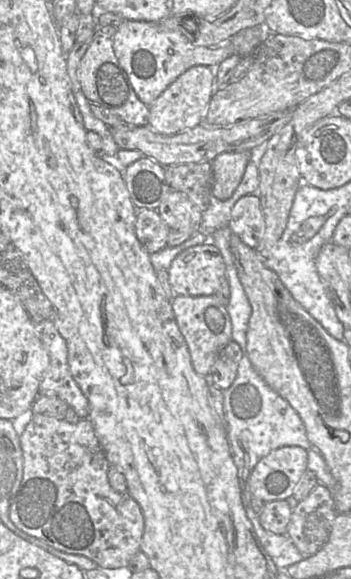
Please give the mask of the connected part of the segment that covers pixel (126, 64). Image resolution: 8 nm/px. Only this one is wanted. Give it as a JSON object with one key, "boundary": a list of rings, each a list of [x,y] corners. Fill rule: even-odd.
{"boundary":[[[125,20],[113,37],[113,50],[120,67],[125,71],[139,100],[150,106],[181,74],[193,66],[216,68],[232,55],[241,58],[252,55],[265,39],[264,25],[246,28],[229,37],[218,46],[194,46],[180,31],[171,31],[160,24]]]}

